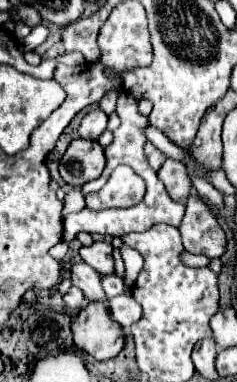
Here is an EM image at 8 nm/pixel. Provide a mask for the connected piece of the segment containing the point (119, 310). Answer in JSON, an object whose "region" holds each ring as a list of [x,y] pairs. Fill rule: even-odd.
{"region":[[[126,293],[110,299],[110,313],[122,327],[128,329],[142,317],[142,307],[130,297],[130,293]]]}

